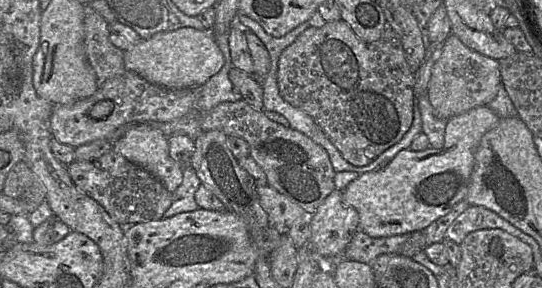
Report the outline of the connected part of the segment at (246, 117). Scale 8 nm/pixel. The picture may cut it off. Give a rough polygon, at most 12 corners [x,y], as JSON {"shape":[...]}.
{"shape":[[244,100],[200,117],[247,141],[268,185],[313,214],[336,189],[327,151]]}

